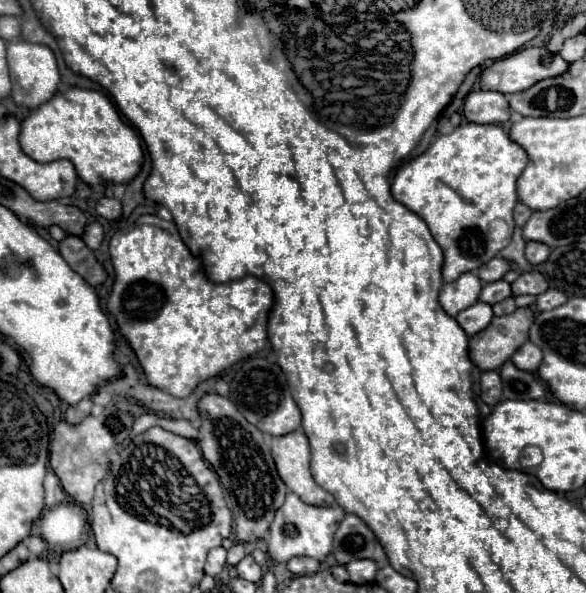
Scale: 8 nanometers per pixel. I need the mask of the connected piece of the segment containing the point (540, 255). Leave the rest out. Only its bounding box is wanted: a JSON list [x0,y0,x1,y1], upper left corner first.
[525,241,551,265]

